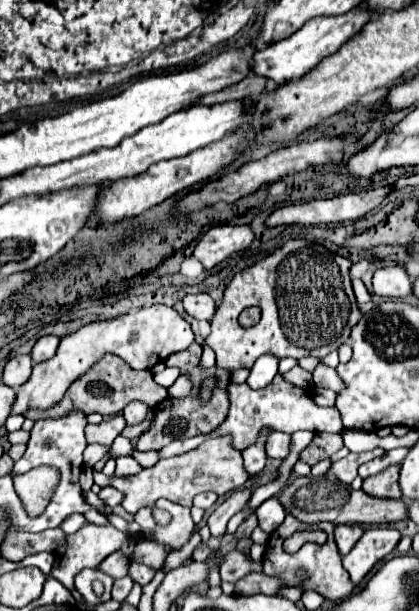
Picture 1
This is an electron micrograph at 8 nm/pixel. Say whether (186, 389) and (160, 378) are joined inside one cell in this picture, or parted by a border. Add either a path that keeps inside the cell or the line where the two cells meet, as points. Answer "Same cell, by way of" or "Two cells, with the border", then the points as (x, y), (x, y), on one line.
Two cells, with the border (167, 388), (170, 388), (174, 384), (174, 381), (176, 381), (176, 379), (180, 377), (182, 373)

